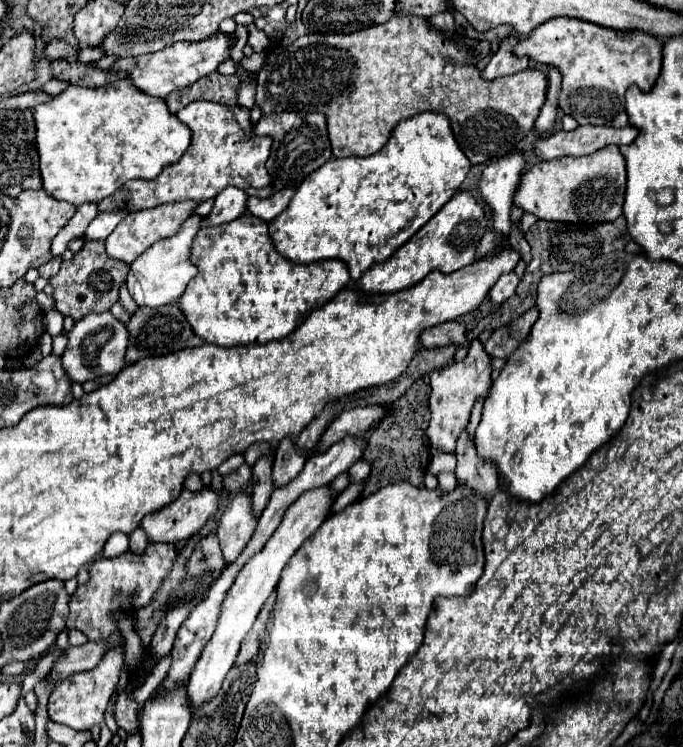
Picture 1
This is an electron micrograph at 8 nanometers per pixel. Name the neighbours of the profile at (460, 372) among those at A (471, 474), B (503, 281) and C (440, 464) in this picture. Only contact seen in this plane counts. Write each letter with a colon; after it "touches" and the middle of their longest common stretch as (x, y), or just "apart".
A: touches (457, 439)
B: apart
C: touches (443, 450)

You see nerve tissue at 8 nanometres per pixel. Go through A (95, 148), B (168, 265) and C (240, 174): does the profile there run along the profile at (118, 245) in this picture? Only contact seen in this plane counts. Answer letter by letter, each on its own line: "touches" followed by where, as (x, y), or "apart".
A: apart
B: touches (161, 239)
C: touches (164, 203)

